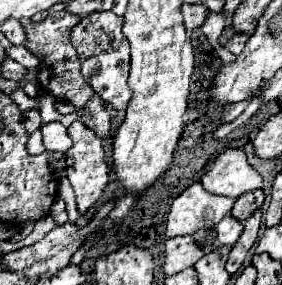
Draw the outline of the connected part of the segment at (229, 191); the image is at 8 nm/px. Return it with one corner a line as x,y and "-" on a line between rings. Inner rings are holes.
229,148
217,156
207,174
201,178
207,192
227,198
239,198
245,192
263,188
263,178
247,162
247,156
239,148

